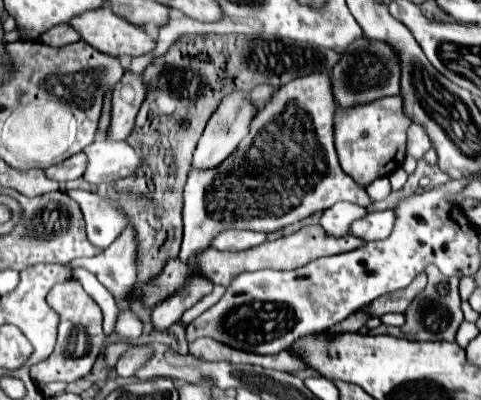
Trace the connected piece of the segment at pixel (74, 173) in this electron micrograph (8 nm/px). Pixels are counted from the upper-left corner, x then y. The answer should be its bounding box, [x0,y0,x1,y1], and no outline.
[45,153,87,181]

